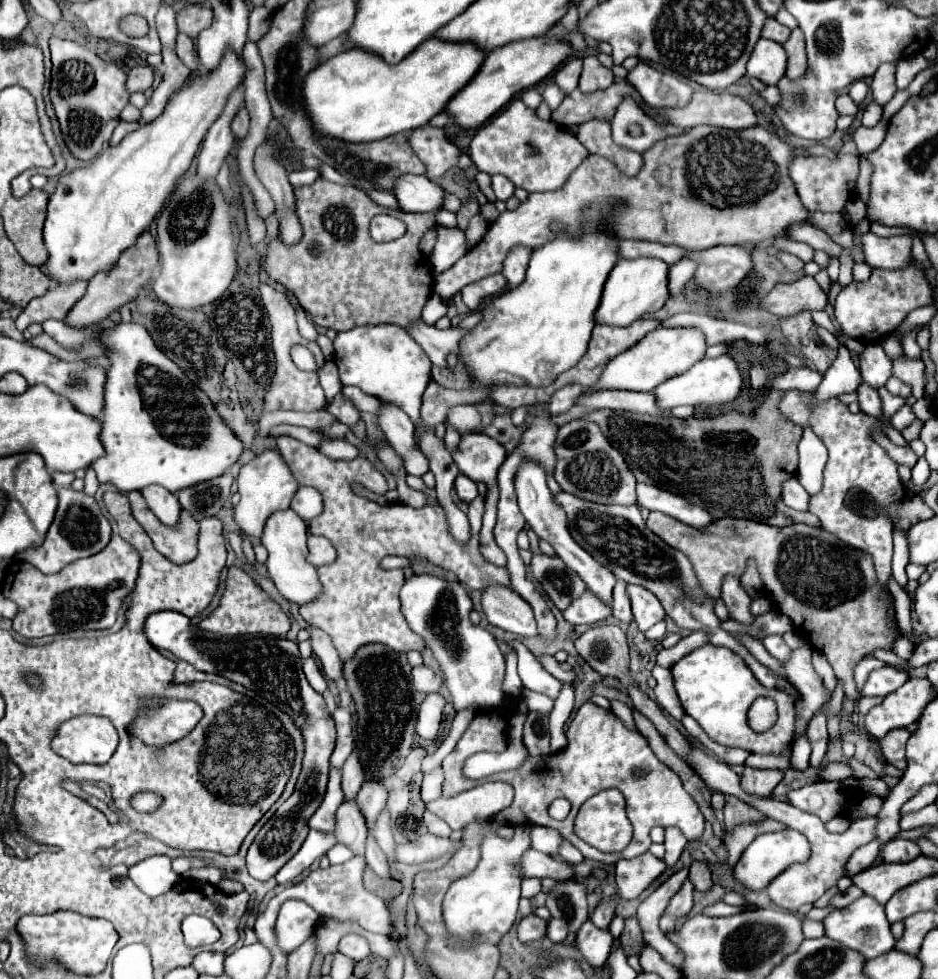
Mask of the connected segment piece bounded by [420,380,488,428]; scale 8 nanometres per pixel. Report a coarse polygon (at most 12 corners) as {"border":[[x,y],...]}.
{"border":[[428,384],[420,420],[434,428],[444,422],[448,408],[478,404],[486,388],[446,390]]}

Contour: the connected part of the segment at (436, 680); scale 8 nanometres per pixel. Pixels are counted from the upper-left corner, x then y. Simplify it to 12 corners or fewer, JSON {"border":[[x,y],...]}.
{"border":[[426,666],[412,670],[420,692],[440,692],[444,678]]}

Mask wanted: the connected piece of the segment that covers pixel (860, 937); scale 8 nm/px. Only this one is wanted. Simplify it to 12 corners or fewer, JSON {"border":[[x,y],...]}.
{"border":[[862,896],[834,908],[824,936],[870,956],[894,946],[884,906]]}

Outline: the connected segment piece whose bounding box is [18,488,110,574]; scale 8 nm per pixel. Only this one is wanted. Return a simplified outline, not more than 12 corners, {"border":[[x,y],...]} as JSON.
{"border":[[58,490],[42,546],[20,552],[44,574],[98,554],[110,522],[84,492]]}

